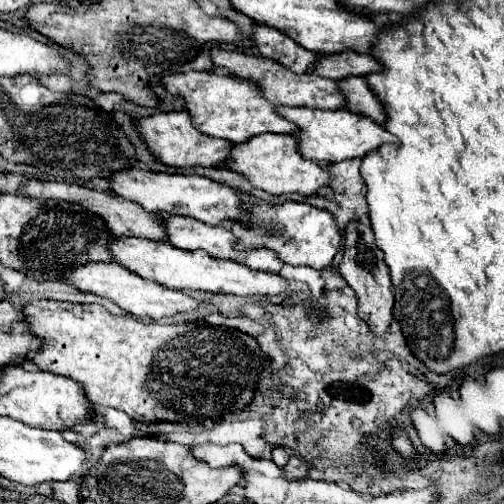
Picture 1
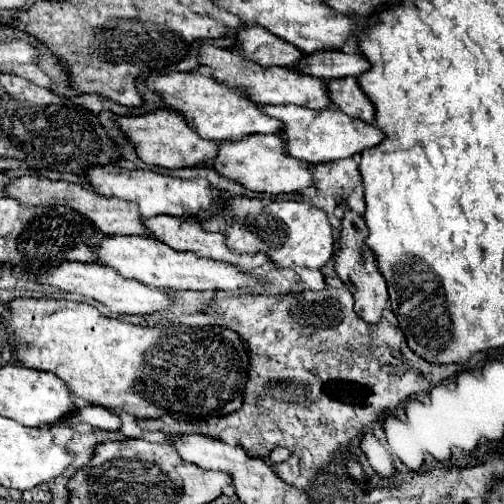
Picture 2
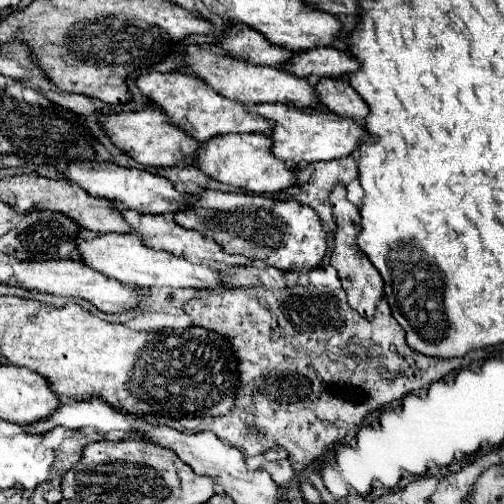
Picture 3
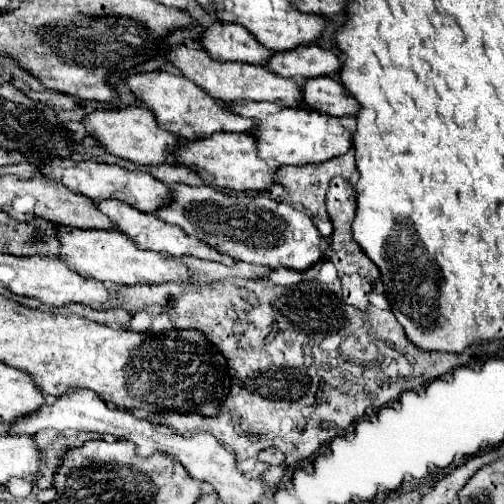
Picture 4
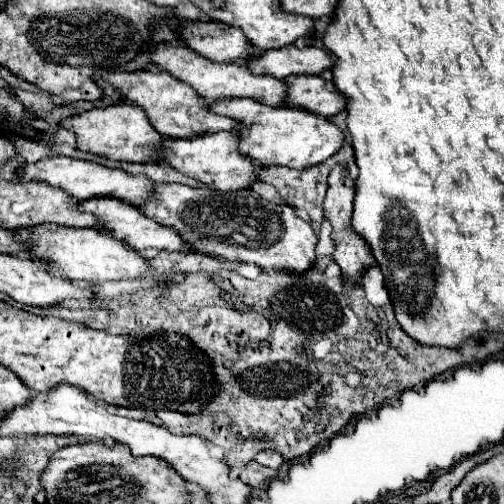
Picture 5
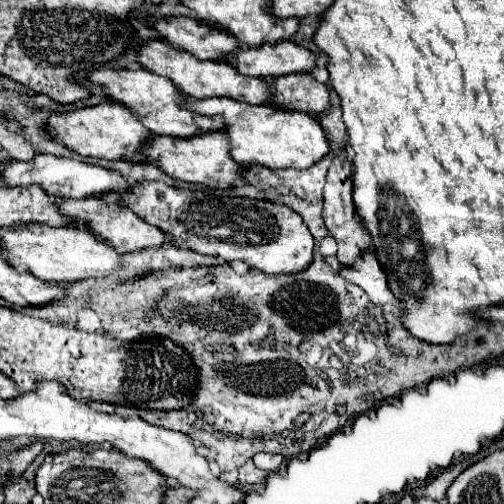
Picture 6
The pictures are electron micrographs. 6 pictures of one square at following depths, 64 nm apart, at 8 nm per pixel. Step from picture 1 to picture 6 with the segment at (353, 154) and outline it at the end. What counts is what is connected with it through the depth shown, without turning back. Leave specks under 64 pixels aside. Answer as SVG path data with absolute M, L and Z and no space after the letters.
M208 98L208 100L184 100L182 108L202 116L222 116L224 132L230 140L230 156L238 164L260 164L266 168L310 168L326 152L328 142L322 126L304 112L290 112L274 106L254 106L236 102L232 98Z

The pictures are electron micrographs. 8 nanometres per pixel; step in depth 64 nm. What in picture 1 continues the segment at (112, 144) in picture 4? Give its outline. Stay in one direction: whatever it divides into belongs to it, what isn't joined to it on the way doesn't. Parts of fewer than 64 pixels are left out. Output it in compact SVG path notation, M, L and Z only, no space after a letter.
M178 110L178 112L160 112L154 116L146 116L146 118L136 118L134 126L138 130L138 134L142 136L142 140L146 142L148 152L160 160L166 166L174 166L174 168L186 168L186 166L220 166L228 154L232 144L228 140L222 138L212 138L206 136L202 132L198 132L192 124L192 118L186 110Z

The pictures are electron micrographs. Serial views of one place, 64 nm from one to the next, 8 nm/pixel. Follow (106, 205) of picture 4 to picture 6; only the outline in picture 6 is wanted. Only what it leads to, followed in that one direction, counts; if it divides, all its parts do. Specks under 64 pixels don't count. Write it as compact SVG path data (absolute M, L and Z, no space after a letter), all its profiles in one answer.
M96 196L84 198L84 200L56 198L56 208L60 208L64 212L64 216L72 216L72 220L80 220L80 226L84 224L84 228L92 228L92 232L96 232L96 236L100 236L100 240L104 240L106 244L112 244L112 248L116 248L118 252L134 252L134 250L154 248L154 246L168 242L168 238L162 230L146 224L136 214L132 214L128 208L120 208L118 204L104 204Z

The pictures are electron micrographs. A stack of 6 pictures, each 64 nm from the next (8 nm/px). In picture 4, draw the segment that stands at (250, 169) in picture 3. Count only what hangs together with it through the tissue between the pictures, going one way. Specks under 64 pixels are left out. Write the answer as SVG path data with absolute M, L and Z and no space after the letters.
M216 132L212 136L206 136L204 140L182 142L174 152L174 158L176 158L176 164L190 168L210 186L218 186L234 192L244 192L244 190L262 192L274 184L276 164L264 162L262 158L258 158L256 140L250 134Z

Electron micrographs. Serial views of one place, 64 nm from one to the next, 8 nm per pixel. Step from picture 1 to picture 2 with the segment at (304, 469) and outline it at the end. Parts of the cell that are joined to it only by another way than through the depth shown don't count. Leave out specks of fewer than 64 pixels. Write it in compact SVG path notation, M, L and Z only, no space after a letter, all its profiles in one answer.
M290 456L288 460L284 460L280 464L272 464L272 470L276 472L276 476L280 476L280 480L292 484L298 478L298 474L300 474L300 470L298 470L298 458Z

